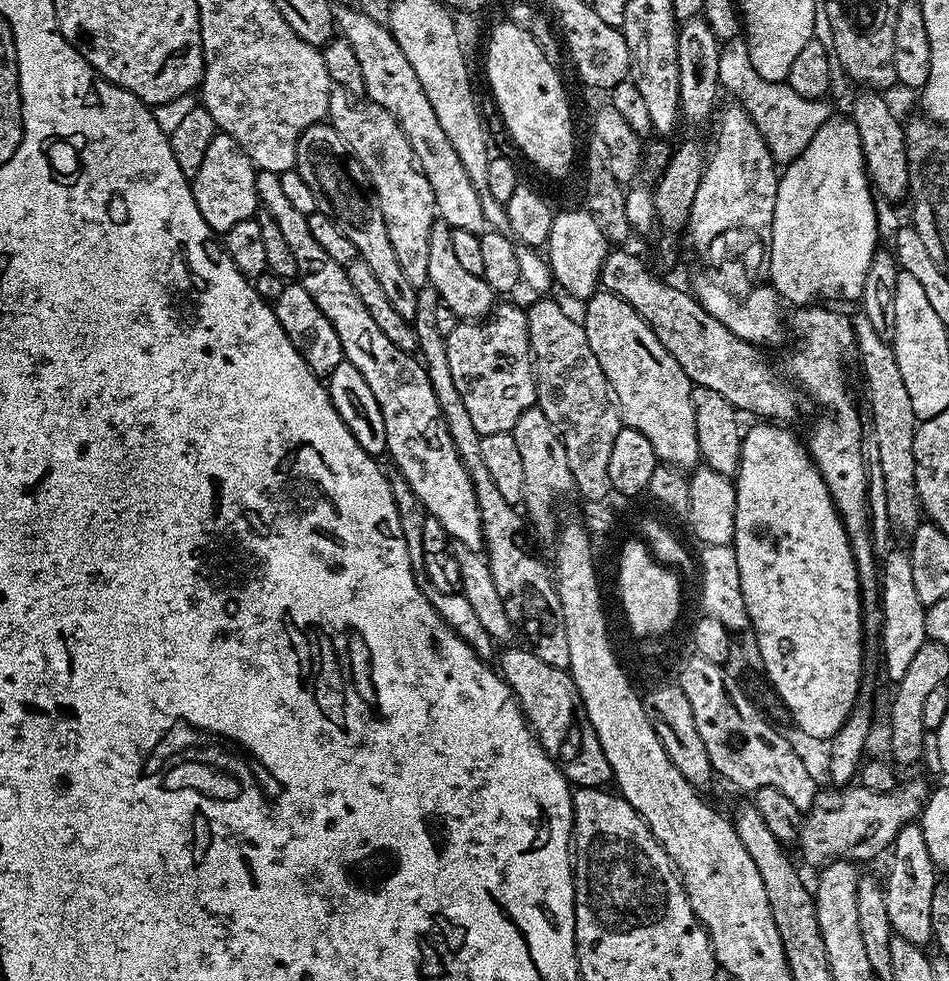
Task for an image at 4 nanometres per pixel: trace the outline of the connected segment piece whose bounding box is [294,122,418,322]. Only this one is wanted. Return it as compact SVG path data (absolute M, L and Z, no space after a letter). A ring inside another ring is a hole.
M321 122L302 130L296 143L295 172L302 174L306 186L314 190L314 198L319 212L334 218L338 230L354 242L357 257L370 266L370 274L382 282L382 290L386 298L410 322L416 319L418 298L417 289L410 286L402 271L402 262L398 262L398 254L394 254L394 246L390 243L390 233L386 231L386 218L382 218L382 206L372 189L372 179L358 162L358 158L346 146L342 134L334 130L332 125Z

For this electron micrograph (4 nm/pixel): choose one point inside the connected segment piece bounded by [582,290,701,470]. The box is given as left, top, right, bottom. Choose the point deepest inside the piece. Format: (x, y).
(654, 396)

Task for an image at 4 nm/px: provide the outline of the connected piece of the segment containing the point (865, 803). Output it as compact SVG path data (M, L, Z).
M908 780L897 783L894 790L875 792L859 786L828 786L828 789L817 791L812 808L803 817L800 825L798 847L808 864L823 866L830 860L872 860L879 852L887 853L895 845L896 836L902 826L913 823L923 813L928 802L930 787L924 780Z

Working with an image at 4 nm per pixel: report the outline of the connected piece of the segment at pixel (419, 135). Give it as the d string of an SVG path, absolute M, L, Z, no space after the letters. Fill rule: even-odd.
M337 3L332 13L339 35L350 42L358 57L364 82L363 93L371 103L386 109L406 134L416 162L434 190L439 219L448 223L452 229L470 230L477 234L485 231L480 192L470 180L470 174L466 174L466 166L462 166L458 150L454 150L450 138L446 138L446 130L442 130L442 122L438 122L438 114L434 114L434 106L430 106L430 98L426 98L426 90L422 90L422 82L418 82L414 66L410 66L406 54L402 54L402 46L398 46L392 37L391 28L387 23L380 21L379 24L370 13L360 8L347 8Z

